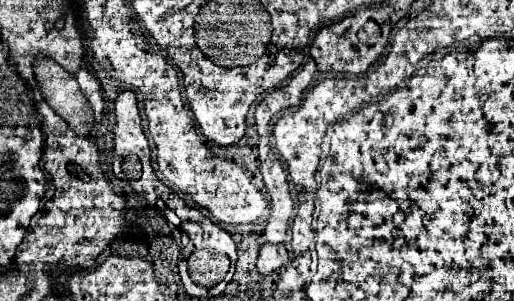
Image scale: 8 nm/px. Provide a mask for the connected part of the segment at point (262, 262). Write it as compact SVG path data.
M265 244L259 252L259 258L257 258L257 272L267 276L275 270L279 270L281 266L287 264L287 250L283 244Z

